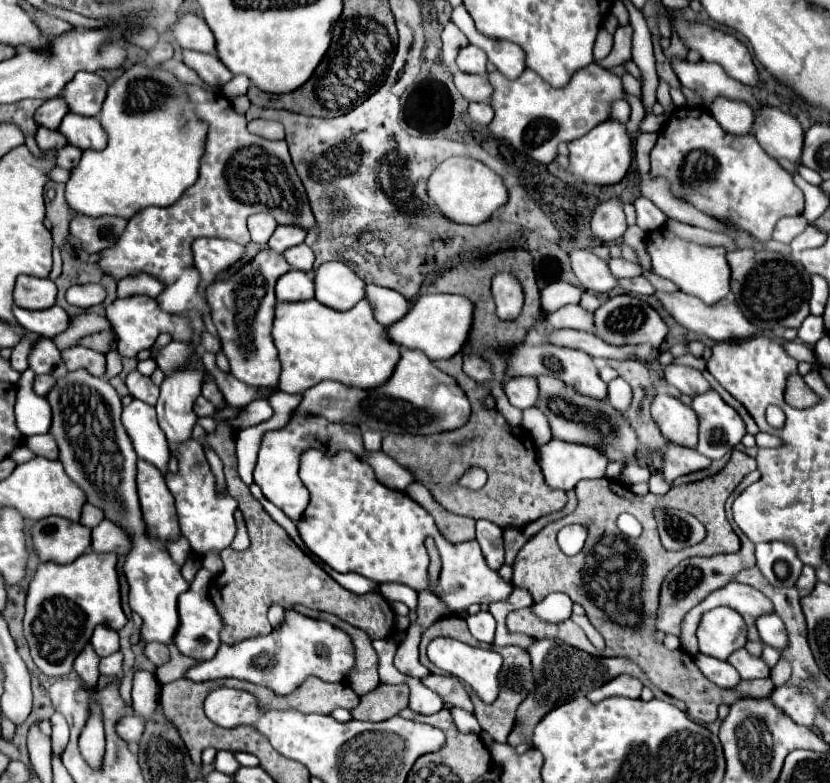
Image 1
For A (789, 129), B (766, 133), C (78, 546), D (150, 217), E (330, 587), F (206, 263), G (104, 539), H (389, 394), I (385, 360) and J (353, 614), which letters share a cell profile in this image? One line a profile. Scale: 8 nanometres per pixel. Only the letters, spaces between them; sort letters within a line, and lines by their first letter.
A B
C
D
E J
F
G
H
I

